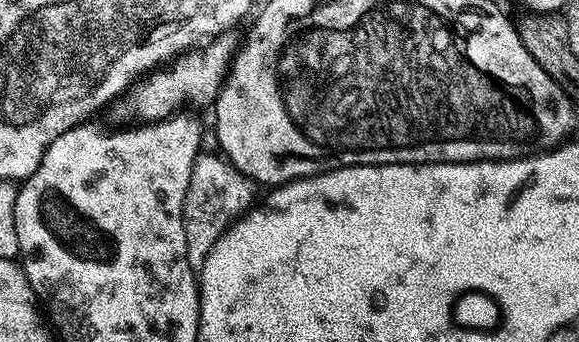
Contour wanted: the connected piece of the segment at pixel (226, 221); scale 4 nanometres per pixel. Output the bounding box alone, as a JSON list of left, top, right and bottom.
[186,153,258,269]

